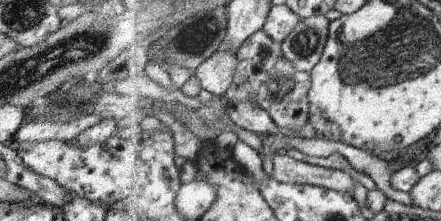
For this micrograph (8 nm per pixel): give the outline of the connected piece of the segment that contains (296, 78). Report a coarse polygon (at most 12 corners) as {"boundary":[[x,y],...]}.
{"boundary":[[257,31],[238,49],[228,101],[252,101],[282,129],[309,121],[311,73]]}

